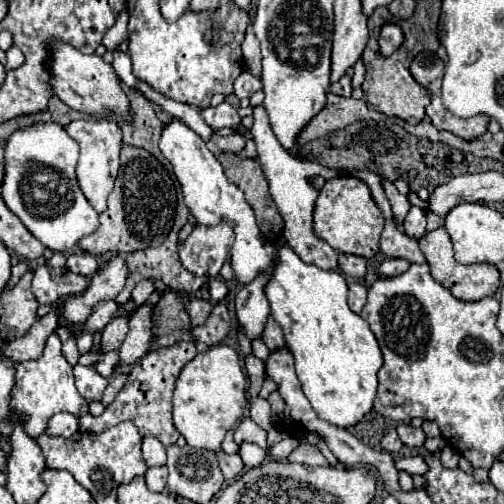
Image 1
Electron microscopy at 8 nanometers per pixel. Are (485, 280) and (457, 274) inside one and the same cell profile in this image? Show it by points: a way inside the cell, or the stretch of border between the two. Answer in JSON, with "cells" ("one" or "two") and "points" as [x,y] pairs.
{"cells":"one","points":[[486,277],[473,277]]}

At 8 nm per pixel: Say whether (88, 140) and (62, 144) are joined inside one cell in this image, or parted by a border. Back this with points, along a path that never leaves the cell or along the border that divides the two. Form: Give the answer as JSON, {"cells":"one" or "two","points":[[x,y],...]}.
{"cells":"two","points":[[65,128],[65,131],[79,146],[79,158],[76,168],[77,183],[79,183],[79,187],[87,201],[91,204],[91,207],[99,214]]}

